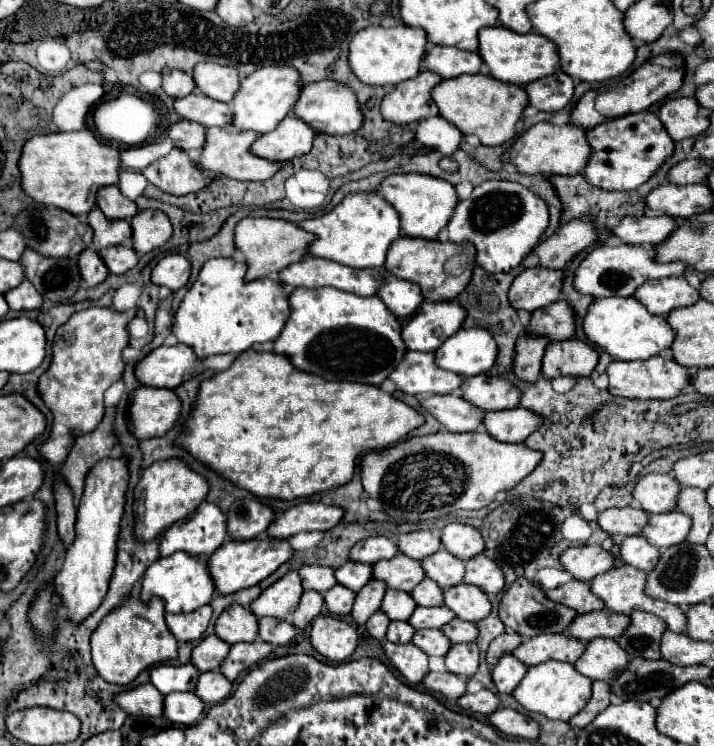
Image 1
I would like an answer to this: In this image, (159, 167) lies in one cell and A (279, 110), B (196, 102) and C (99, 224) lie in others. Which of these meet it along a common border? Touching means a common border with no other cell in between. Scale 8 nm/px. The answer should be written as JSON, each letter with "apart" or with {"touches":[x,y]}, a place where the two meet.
{"A":"apart","B":"apart","C":"apart"}

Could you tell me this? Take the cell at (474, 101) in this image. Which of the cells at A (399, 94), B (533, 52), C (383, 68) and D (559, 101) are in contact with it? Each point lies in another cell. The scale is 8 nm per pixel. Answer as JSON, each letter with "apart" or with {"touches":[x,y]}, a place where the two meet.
{"A":{"touches":[431,96]},"B":{"touches":[502,81]},"C":"apart","D":{"touches":[526,94]}}

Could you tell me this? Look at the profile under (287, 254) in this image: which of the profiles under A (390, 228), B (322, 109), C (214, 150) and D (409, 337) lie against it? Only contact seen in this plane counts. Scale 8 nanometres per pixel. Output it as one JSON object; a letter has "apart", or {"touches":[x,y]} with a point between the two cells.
{"A":{"touches":[309,233]},"B":"apart","C":"apart","D":"apart"}

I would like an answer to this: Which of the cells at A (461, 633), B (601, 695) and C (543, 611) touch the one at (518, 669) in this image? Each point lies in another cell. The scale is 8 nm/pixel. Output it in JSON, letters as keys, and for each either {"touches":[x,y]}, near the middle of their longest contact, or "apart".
{"A":"apart","B":"apart","C":"apart"}

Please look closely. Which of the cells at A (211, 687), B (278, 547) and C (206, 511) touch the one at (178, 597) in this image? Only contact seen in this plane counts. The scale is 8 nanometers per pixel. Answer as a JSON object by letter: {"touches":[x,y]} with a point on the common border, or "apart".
{"A":"apart","B":{"touches":[210,576]},"C":{"touches":[185,553]}}

